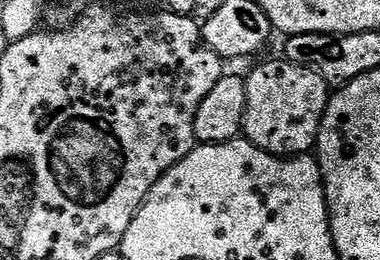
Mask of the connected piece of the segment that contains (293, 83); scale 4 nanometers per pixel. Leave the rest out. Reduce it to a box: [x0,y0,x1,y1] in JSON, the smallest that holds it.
[243,60,330,156]

